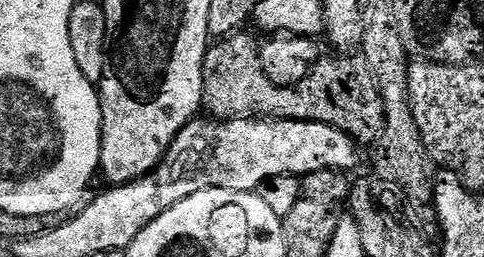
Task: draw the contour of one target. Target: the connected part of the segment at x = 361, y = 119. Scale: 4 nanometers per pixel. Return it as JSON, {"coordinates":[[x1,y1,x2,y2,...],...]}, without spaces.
{"coordinates":[[233,33,227,37,221,38,219,41,213,42,209,46,208,52,204,55,204,102,203,106,208,107,207,114,211,118,217,121,223,121,225,119,251,119,253,117,263,117,266,119,297,119,298,121,306,121,307,123,325,123,330,125,334,129,341,131,342,133,350,136,356,140,357,144,368,145,368,135,373,135,376,140,379,140,380,134,386,130,386,120,384,117,384,99,380,95,380,88,378,86,378,80,374,74,373,68,363,59,365,56,360,53,344,53,339,57,332,57,336,59,324,59,321,58,319,62,313,66,311,73,305,77,298,85,293,87,276,87,268,79,264,78,263,74,259,70,254,69,254,43,252,47,252,39,248,35,240,35,244,33]]}

